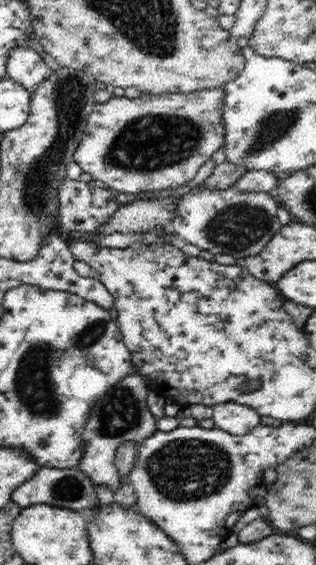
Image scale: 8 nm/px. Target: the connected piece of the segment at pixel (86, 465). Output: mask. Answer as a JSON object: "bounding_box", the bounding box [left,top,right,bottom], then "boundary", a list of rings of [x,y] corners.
{"bounding_box":[77,373,157,492],"boundary":[[[139,373],[127,375],[119,384],[111,388],[93,406],[82,434],[83,456],[77,468],[81,469],[94,484],[104,484],[115,492],[119,488],[119,473],[115,468],[115,450],[121,442],[135,440],[139,443],[143,438],[151,436],[157,430],[156,416],[147,406],[147,381]]]}

